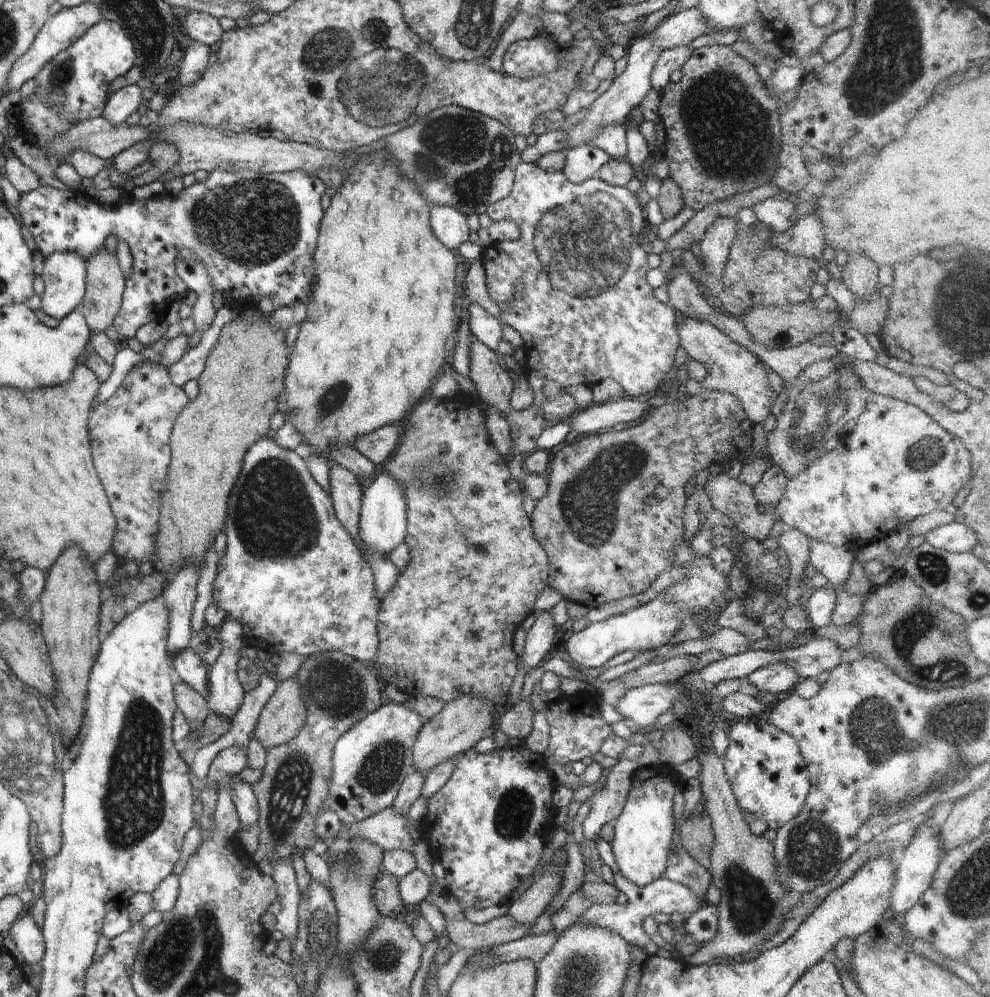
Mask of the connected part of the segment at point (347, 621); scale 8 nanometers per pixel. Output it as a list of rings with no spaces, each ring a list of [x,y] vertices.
[[[272,437],[260,438],[246,452],[238,480],[234,483],[230,496],[228,496],[227,505],[228,512],[223,528],[223,532],[227,536],[226,554],[219,559],[217,564],[217,576],[212,584],[212,593],[214,602],[226,612],[228,618],[237,620],[242,626],[248,626],[251,636],[254,636],[256,640],[266,642],[276,651],[294,652],[294,654],[306,657],[322,651],[338,651],[344,652],[345,655],[352,656],[364,664],[374,662],[377,657],[379,658],[380,640],[377,630],[377,615],[381,602],[375,598],[371,569],[361,550],[355,547],[346,528],[336,518],[329,492],[326,492],[312,478],[312,474],[306,468],[305,460],[293,450],[280,446]]]

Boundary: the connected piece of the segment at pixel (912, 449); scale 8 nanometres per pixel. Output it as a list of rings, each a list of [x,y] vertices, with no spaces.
[[[870,393],[854,430],[840,436],[840,443],[832,452],[822,458],[817,456],[801,472],[788,476],[787,488],[776,510],[786,527],[797,529],[811,540],[835,548],[861,550],[918,516],[950,510],[955,496],[970,476],[971,455],[961,439],[943,430],[920,408],[893,397]]]

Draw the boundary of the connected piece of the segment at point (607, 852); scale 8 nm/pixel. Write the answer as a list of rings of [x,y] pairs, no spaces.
[[[600,837],[594,840],[594,842],[601,862],[608,865],[615,875],[615,888],[618,891],[623,892],[628,897],[628,902],[624,905],[620,905],[618,903],[591,905],[585,912],[582,912],[582,914],[578,916],[577,922],[574,922],[574,924],[593,925],[616,932],[619,936],[624,938],[626,943],[641,947],[646,951],[647,955],[654,955],[659,948],[643,929],[643,922],[645,918],[648,918],[648,916],[654,918],[656,915],[672,915],[675,913],[690,916],[696,912],[696,910],[699,910],[702,905],[707,903],[706,898],[700,899],[686,886],[671,882],[665,877],[654,880],[646,887],[637,888],[634,884],[625,880],[624,876],[620,875],[620,872],[617,872],[617,865],[615,864],[611,844]]]

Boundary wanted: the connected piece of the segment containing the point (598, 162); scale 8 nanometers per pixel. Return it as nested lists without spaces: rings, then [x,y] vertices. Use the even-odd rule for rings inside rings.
[[[591,144],[565,152],[564,177],[573,184],[596,178],[599,169],[609,160],[606,152]]]

